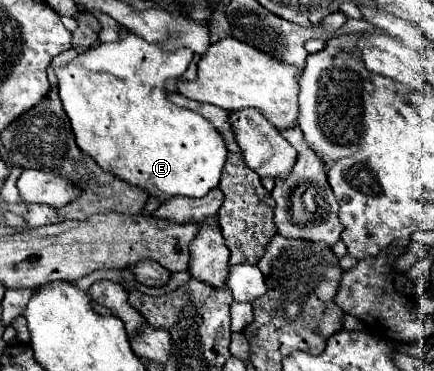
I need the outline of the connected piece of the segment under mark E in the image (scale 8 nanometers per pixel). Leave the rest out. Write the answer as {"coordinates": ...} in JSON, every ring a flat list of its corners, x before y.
{"coordinates":[[120,25,122,37,112,43,100,43,94,49,88,49,76,55,62,67,56,67,58,91,64,111,70,119,72,131,76,135,78,147,88,153,104,171,146,189,150,195,156,195,160,201,186,195,200,199,208,195,214,187,218,187,222,179,222,169,226,163,226,145,222,135,194,111,174,105,168,99,166,79,178,77,188,69,188,63,194,57,190,49,162,51,158,43,148,43,142,37,130,33,124,25]]}

